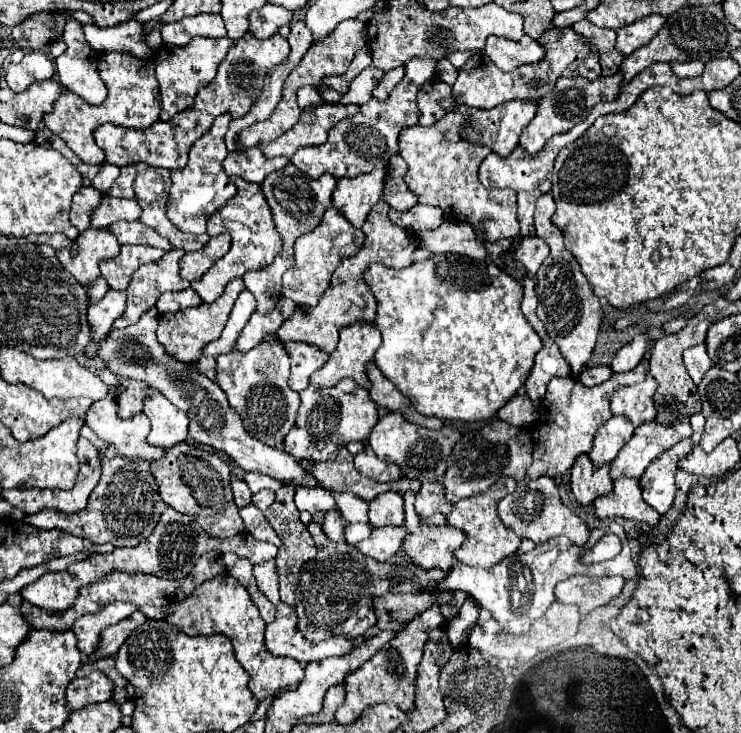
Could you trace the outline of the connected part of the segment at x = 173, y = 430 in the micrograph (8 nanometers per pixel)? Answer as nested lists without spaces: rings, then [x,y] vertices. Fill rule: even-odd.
[[[160,393],[148,395],[148,399],[144,399],[144,411],[142,413],[152,423],[152,431],[148,435],[150,445],[166,449],[166,447],[174,447],[176,443],[182,443],[188,437],[186,413],[176,409]]]

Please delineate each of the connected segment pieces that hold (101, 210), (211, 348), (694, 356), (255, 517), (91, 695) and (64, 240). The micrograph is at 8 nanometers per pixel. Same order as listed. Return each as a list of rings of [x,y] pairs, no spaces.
[[[102,195],[100,205],[96,207],[96,211],[92,211],[92,227],[102,229],[116,221],[136,221],[140,213],[142,209],[138,207],[136,199],[120,199],[120,197]]]
[[[244,289],[244,291],[238,295],[236,303],[234,303],[234,309],[232,309],[232,313],[230,313],[230,319],[228,319],[224,331],[222,331],[222,337],[220,337],[218,341],[208,343],[208,345],[204,347],[204,351],[202,351],[202,355],[220,355],[220,353],[232,351],[232,347],[234,347],[234,343],[236,343],[236,337],[240,335],[240,331],[242,331],[244,325],[248,323],[248,319],[250,319],[250,315],[254,313],[254,309],[256,309],[254,295],[252,295],[248,289]]]
[[[696,345],[684,351],[684,365],[692,377],[692,381],[698,385],[700,379],[704,377],[704,373],[712,367],[712,361],[706,353],[706,345]]]
[[[246,505],[240,509],[240,517],[244,519],[244,525],[248,529],[248,533],[258,539],[258,541],[268,541],[274,545],[280,545],[278,535],[272,531],[272,525],[268,523],[268,519],[264,517],[264,513],[256,507],[256,505]]]
[[[92,671],[88,677],[84,679],[74,679],[68,689],[68,707],[72,711],[82,709],[90,703],[102,703],[110,699],[110,691],[112,691],[112,681],[100,673],[100,671]]]
[[[38,235],[34,237],[36,243],[48,243],[50,247],[54,249],[60,249],[60,247],[74,247],[74,241],[68,239],[66,235]]]

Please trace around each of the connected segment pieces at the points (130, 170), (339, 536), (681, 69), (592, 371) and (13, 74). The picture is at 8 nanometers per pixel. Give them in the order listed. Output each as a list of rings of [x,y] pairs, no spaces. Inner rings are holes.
[[[132,163],[132,165],[128,165],[128,167],[122,167],[122,171],[120,171],[120,177],[116,179],[118,183],[116,183],[116,187],[132,187],[132,183],[134,183],[134,177],[136,177],[136,165],[138,163]]]
[[[330,509],[324,513],[322,529],[328,535],[328,539],[332,539],[334,543],[344,543],[344,527],[346,527],[346,523],[344,523],[340,511]]]
[[[688,61],[688,63],[670,63],[678,77],[698,77],[704,71],[702,61]]]
[[[600,365],[600,367],[586,367],[582,373],[580,373],[580,381],[588,387],[594,387],[598,383],[604,383],[612,377],[612,371],[608,365]]]
[[[34,51],[34,53],[26,53],[18,65],[8,67],[6,83],[12,91],[22,93],[34,81],[50,79],[52,75],[54,75],[54,63],[42,51]]]

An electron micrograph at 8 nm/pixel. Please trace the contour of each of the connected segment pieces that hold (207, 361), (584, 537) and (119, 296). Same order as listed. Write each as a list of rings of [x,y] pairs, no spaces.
[[[200,357],[200,359],[196,361],[196,367],[198,367],[198,371],[206,373],[206,377],[215,379],[216,371],[214,367],[216,367],[216,361],[214,361],[214,357]]]
[[[538,477],[538,479],[524,479],[518,483],[518,489],[504,497],[498,503],[498,517],[510,531],[514,531],[520,539],[532,539],[536,545],[546,543],[548,539],[556,539],[560,535],[568,537],[576,545],[584,545],[588,541],[588,527],[580,517],[576,517],[562,501],[552,477]]]
[[[108,289],[108,295],[100,299],[100,303],[90,303],[88,321],[94,327],[92,337],[102,339],[110,331],[112,323],[124,313],[126,307],[126,291]]]

